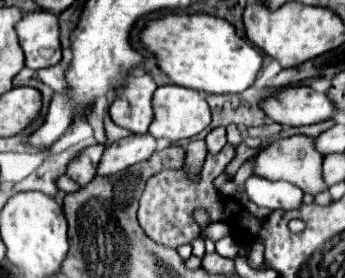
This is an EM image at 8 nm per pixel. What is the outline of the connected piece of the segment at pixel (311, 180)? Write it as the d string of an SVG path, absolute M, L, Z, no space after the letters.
M294 134L294 136L288 136L288 138L280 138L280 140L272 142L266 150L262 150L260 156L256 158L254 174L264 176L268 180L286 180L286 182L302 188L306 194L316 196L318 192L328 190L328 186L322 178L322 160L324 160L324 154L320 154L316 150L312 136Z

